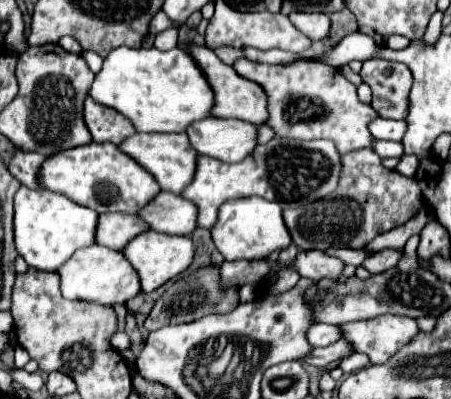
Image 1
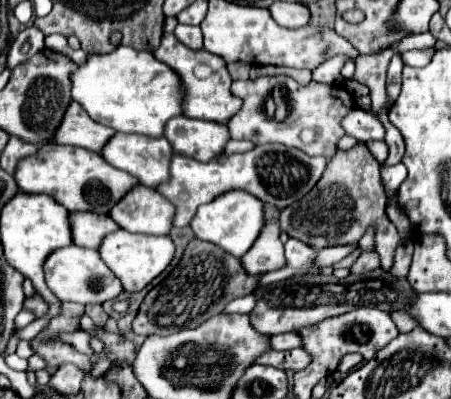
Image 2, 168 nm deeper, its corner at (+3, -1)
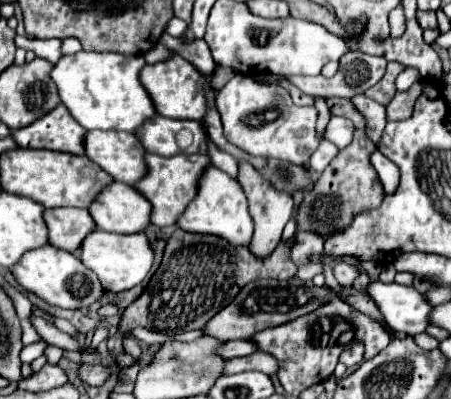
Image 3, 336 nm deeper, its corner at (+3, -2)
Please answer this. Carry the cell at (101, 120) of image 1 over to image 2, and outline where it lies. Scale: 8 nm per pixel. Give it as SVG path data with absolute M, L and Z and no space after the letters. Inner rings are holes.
M72 100L70 106L66 108L66 116L62 118L62 124L58 126L58 132L54 132L54 140L50 142L100 152L112 134L114 134L112 128L106 128L90 120L90 116L86 116L82 106Z

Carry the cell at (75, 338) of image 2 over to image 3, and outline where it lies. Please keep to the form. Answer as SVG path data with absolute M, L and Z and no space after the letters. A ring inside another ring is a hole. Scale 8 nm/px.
M40 339L38 343L32 343L32 345L26 345L24 349L22 349L22 353L20 353L20 359L22 359L22 363L32 363L34 359L38 359L42 353L44 353L44 349L48 347L48 343L44 341L44 339Z

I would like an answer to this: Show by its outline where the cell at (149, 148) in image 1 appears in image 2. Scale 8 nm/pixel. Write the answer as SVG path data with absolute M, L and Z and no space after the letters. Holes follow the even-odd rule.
M116 132L100 150L102 158L112 164L118 170L124 170L128 174L132 174L134 178L138 178L140 184L144 186L152 186L156 188L158 184L166 182L168 170L170 170L170 158L172 158L172 148L168 144L166 138L152 138L152 136L138 136L138 134L120 134Z

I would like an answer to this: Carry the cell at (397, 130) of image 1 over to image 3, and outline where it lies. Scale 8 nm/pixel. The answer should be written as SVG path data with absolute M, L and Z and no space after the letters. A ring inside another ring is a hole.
M332 117L326 127L326 139L336 143L340 149L350 145L354 137L354 123L346 117Z

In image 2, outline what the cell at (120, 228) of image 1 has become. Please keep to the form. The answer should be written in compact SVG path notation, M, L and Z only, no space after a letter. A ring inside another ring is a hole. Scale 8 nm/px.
M72 212L70 214L74 244L82 248L98 248L102 236L118 230L118 224L110 216L96 212Z

